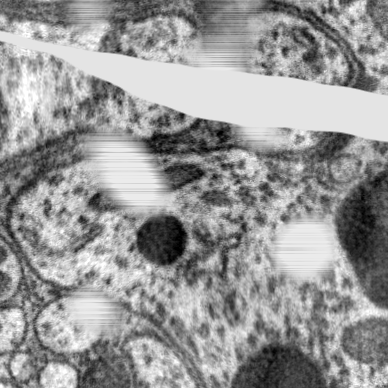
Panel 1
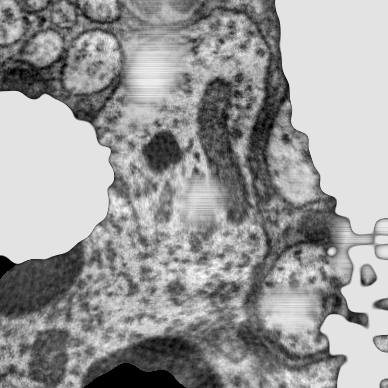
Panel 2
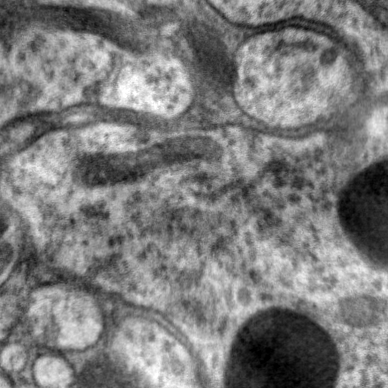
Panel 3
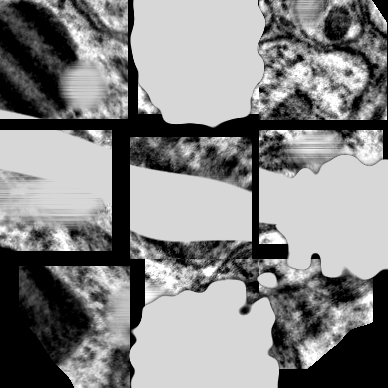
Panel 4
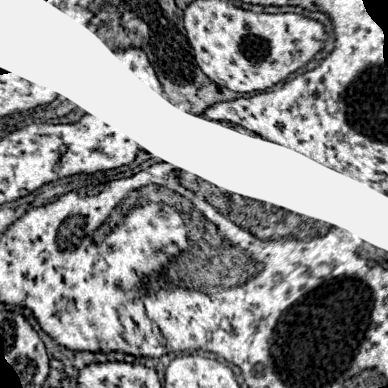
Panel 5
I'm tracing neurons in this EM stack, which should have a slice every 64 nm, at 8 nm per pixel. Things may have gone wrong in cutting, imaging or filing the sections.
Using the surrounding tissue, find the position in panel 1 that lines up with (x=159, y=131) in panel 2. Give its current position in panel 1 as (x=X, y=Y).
(x=143, y=240)

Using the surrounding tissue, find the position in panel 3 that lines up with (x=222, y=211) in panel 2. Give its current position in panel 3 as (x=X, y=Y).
(x=204, y=161)

